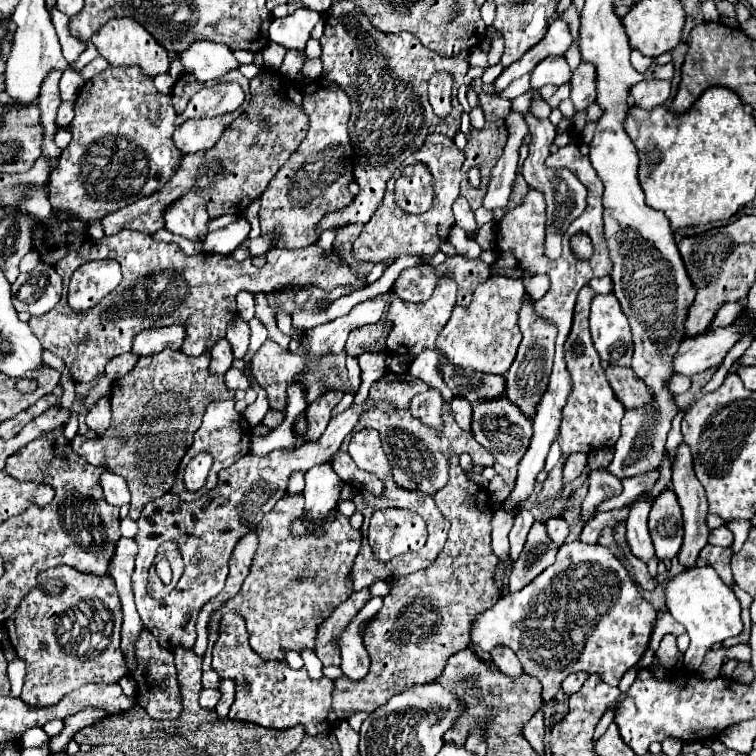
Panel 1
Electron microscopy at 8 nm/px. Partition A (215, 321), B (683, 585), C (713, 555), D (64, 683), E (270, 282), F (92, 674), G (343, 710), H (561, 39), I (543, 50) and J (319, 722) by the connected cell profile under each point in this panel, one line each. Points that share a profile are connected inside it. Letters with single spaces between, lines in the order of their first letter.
A E
B
C
D F
G
H I
J

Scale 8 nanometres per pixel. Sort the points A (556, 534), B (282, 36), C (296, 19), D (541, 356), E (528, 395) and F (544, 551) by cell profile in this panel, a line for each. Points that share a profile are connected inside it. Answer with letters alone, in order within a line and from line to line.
A
B C
D E
F

